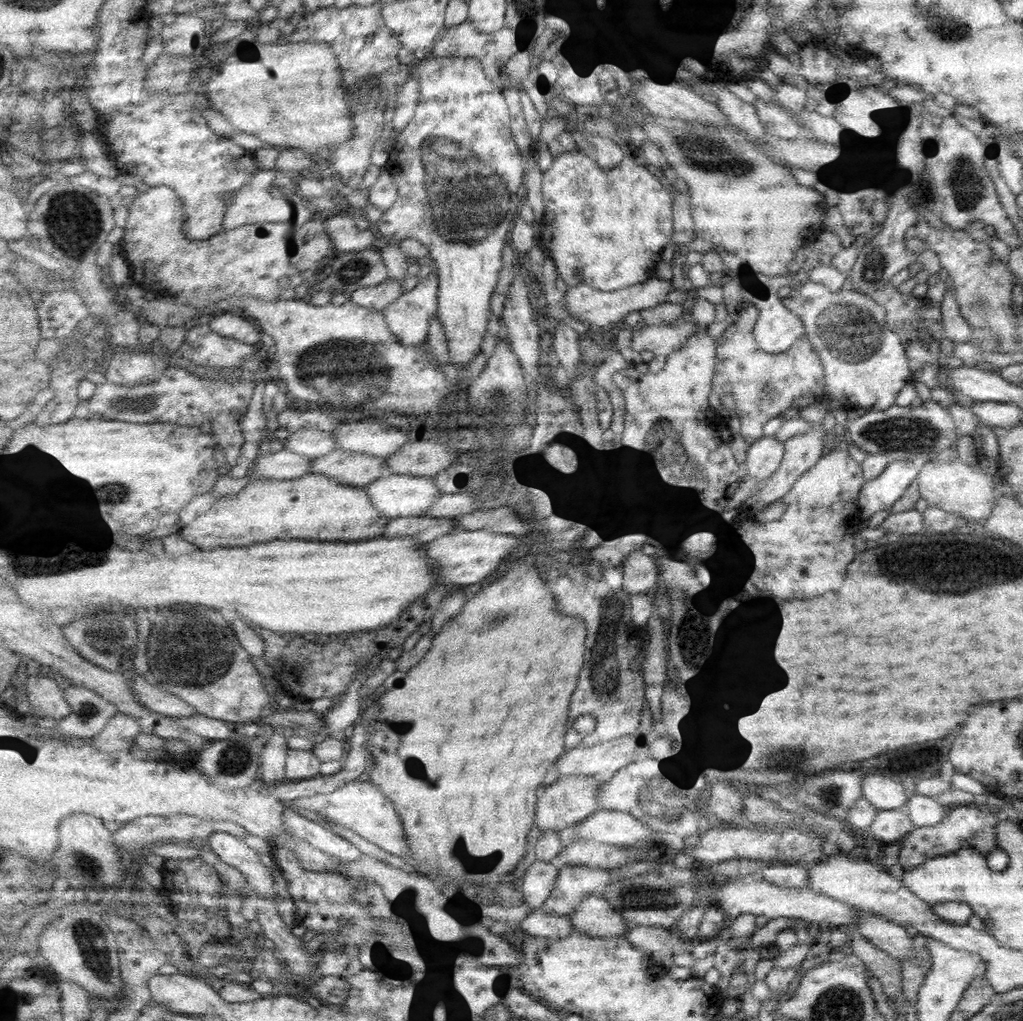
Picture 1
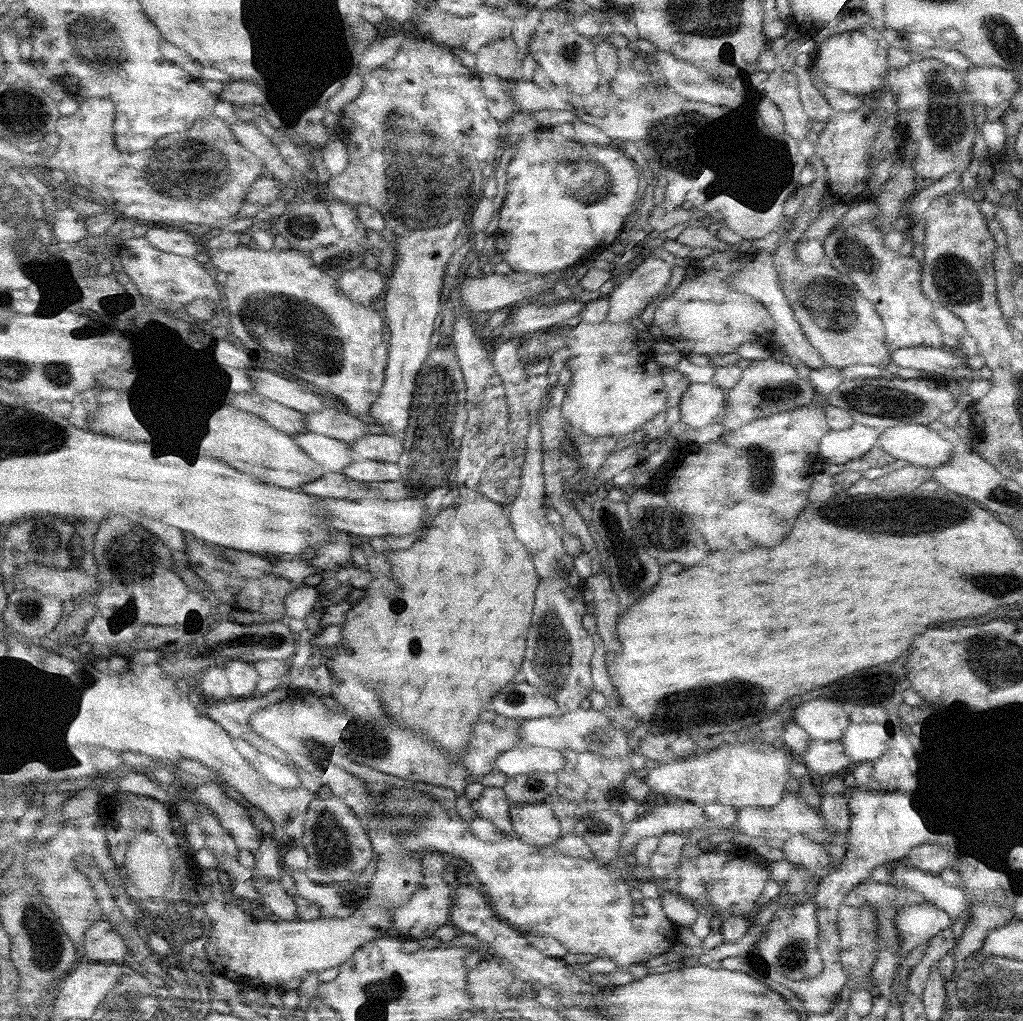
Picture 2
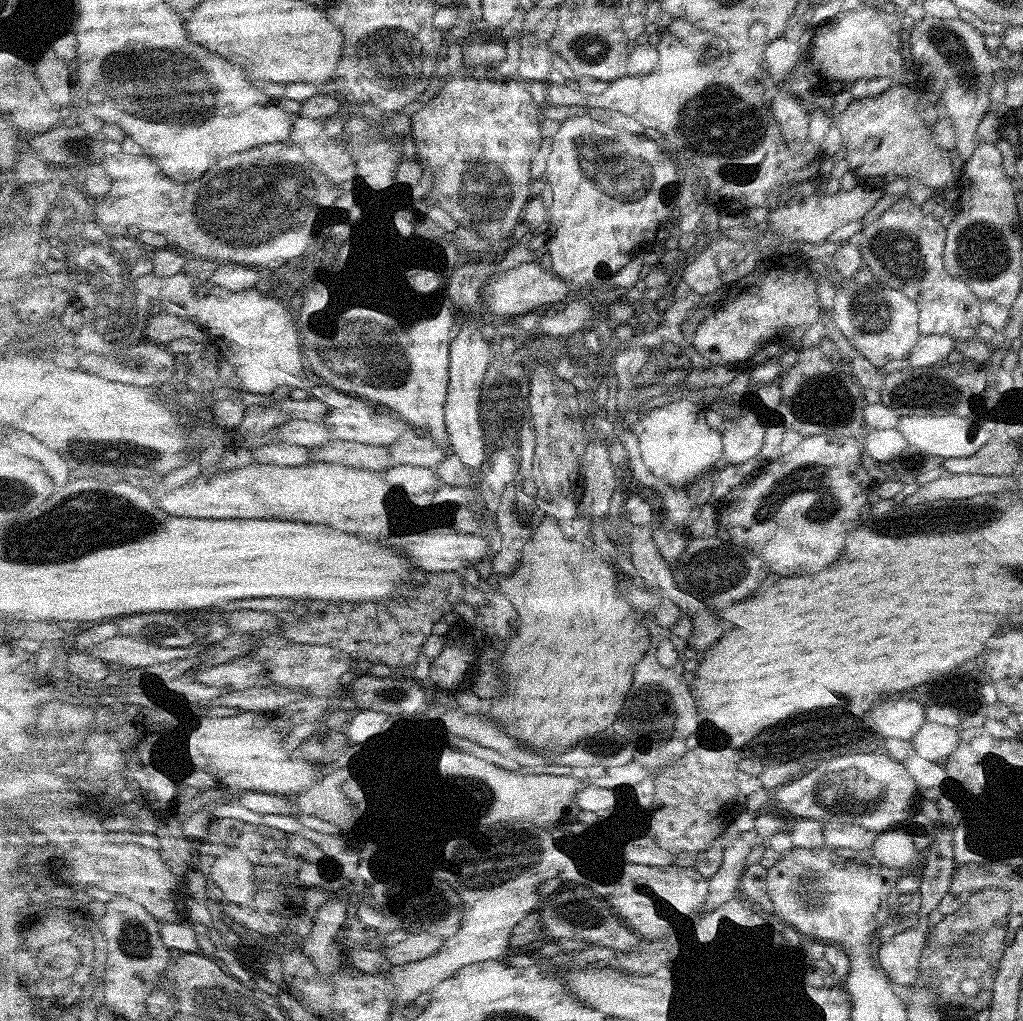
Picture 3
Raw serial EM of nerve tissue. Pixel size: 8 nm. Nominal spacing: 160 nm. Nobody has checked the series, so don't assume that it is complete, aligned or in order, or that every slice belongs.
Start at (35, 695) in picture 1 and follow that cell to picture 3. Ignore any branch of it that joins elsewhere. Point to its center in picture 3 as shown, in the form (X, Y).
(92, 670)

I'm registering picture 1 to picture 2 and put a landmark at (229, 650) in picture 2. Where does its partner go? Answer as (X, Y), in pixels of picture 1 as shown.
(288, 738)

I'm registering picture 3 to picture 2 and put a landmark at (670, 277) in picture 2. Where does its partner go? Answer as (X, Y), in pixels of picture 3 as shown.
(709, 297)

